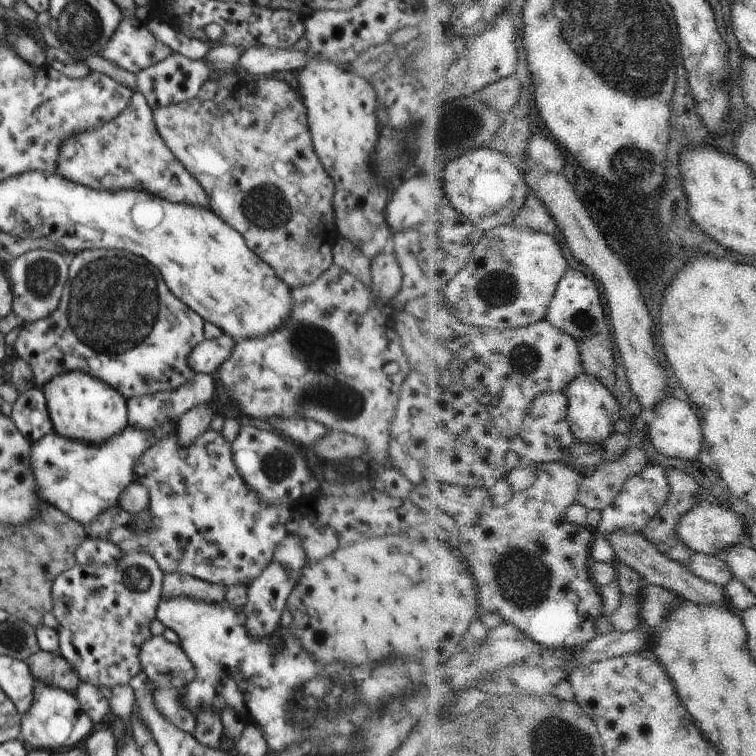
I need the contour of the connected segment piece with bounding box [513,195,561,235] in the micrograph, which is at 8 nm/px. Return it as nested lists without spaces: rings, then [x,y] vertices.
[[[530,195],[526,206],[513,222],[516,228],[560,235],[561,227],[551,210],[536,195]]]

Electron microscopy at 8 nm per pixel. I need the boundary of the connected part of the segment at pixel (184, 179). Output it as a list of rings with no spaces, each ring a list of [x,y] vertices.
[[[140,91],[131,96],[129,107],[109,123],[68,139],[58,157],[57,174],[96,190],[146,190],[170,202],[210,208],[209,196],[194,175],[174,156],[156,128],[153,110]]]

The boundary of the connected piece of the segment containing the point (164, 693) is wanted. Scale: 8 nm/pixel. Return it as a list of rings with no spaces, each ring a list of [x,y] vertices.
[[[182,687],[154,689],[153,705],[156,706],[156,710],[176,726],[176,728],[192,735],[196,726],[196,718],[189,713],[186,707],[183,707],[179,703],[182,690]]]

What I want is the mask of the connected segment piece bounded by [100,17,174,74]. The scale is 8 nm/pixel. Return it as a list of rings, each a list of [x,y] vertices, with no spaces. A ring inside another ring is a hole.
[[[124,17],[100,55],[121,69],[137,74],[172,54],[169,46],[154,38],[146,21]]]

